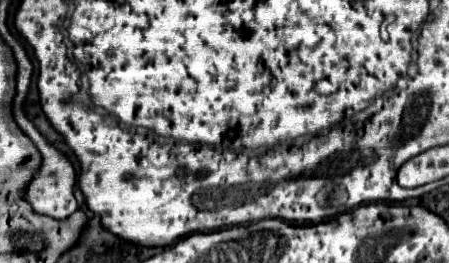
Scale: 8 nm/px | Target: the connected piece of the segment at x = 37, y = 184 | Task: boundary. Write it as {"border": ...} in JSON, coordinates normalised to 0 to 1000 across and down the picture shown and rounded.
{"border":[[[58,445],[58,513],[76,536],[85,574],[94,582],[94,635],[89,635],[85,665],[62,696],[62,719],[53,726],[53,757],[67,764],[76,802],[85,802],[94,817],[107,817],[120,833],[147,833],[151,817],[160,817],[174,795],[174,772],[165,757],[165,703],[169,703],[165,627],[151,612],[147,589],[138,589],[125,559],[116,559],[98,513],[89,513],[89,498],[76,483],[76,468],[62,445]]]}

